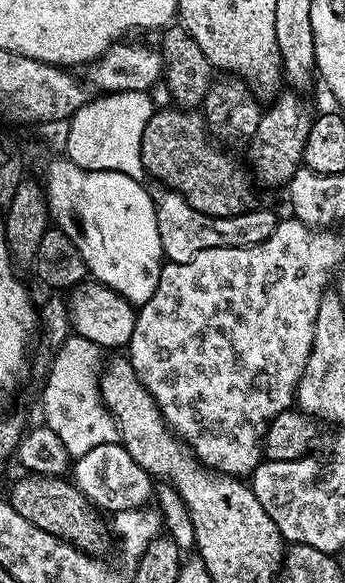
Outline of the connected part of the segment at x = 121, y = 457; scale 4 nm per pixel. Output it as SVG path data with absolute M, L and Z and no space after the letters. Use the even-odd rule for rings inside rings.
M118 441L92 447L88 455L77 457L72 465L72 480L91 505L110 515L143 508L155 496L156 485L150 473L144 471L144 467L140 467L140 463L136 463L136 459L132 459L132 455L128 455L128 451Z

